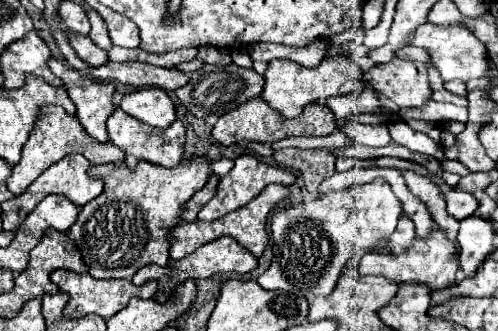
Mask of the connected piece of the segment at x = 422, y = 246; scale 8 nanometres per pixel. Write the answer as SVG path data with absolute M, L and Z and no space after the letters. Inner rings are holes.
M434 225L434 231L428 239L414 239L412 247L394 257L394 255L378 255L378 253L368 253L362 257L358 271L360 275L384 275L386 279L394 279L398 283L408 283L408 281L420 281L424 285L430 287L430 291L438 291L438 289L448 289L452 285L456 285L454 275L458 271L458 261L456 261L456 247L452 241L448 241L440 229Z

